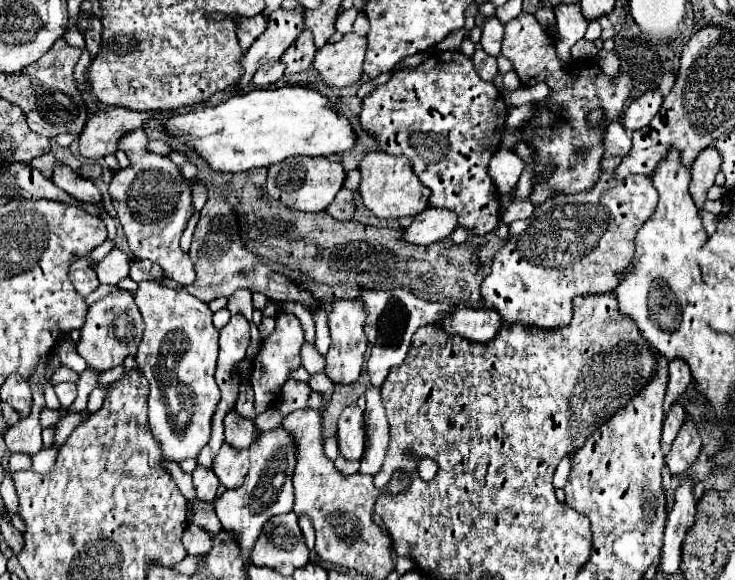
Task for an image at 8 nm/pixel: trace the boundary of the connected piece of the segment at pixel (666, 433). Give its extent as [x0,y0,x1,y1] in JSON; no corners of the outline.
[662,403,686,453]

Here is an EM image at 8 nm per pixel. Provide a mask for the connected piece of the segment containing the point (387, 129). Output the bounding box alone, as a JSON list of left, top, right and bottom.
[360,51,508,235]

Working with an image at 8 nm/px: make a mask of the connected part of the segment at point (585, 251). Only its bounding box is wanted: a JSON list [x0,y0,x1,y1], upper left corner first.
[480,121,658,329]

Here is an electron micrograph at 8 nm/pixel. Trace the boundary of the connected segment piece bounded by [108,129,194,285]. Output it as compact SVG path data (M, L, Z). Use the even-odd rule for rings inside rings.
M144 129L126 133L126 137L118 141L118 149L128 155L132 165L114 175L108 193L134 257L158 263L166 271L166 277L178 285L190 285L194 281L194 265L190 257L180 251L180 237L192 217L192 191L182 179L178 167L168 157L148 153L144 147L146 143L148 137ZM160 203L162 211L158 211Z

